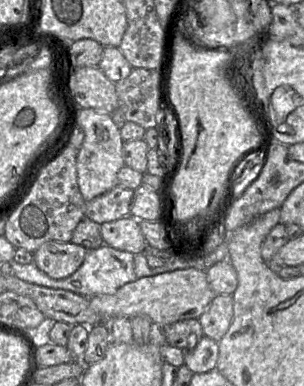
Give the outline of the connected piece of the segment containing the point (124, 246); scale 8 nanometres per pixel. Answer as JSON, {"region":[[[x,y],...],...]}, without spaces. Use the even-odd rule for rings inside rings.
{"region":[[[132,216],[101,224],[101,235],[105,245],[134,255],[147,247],[139,221]]]}

